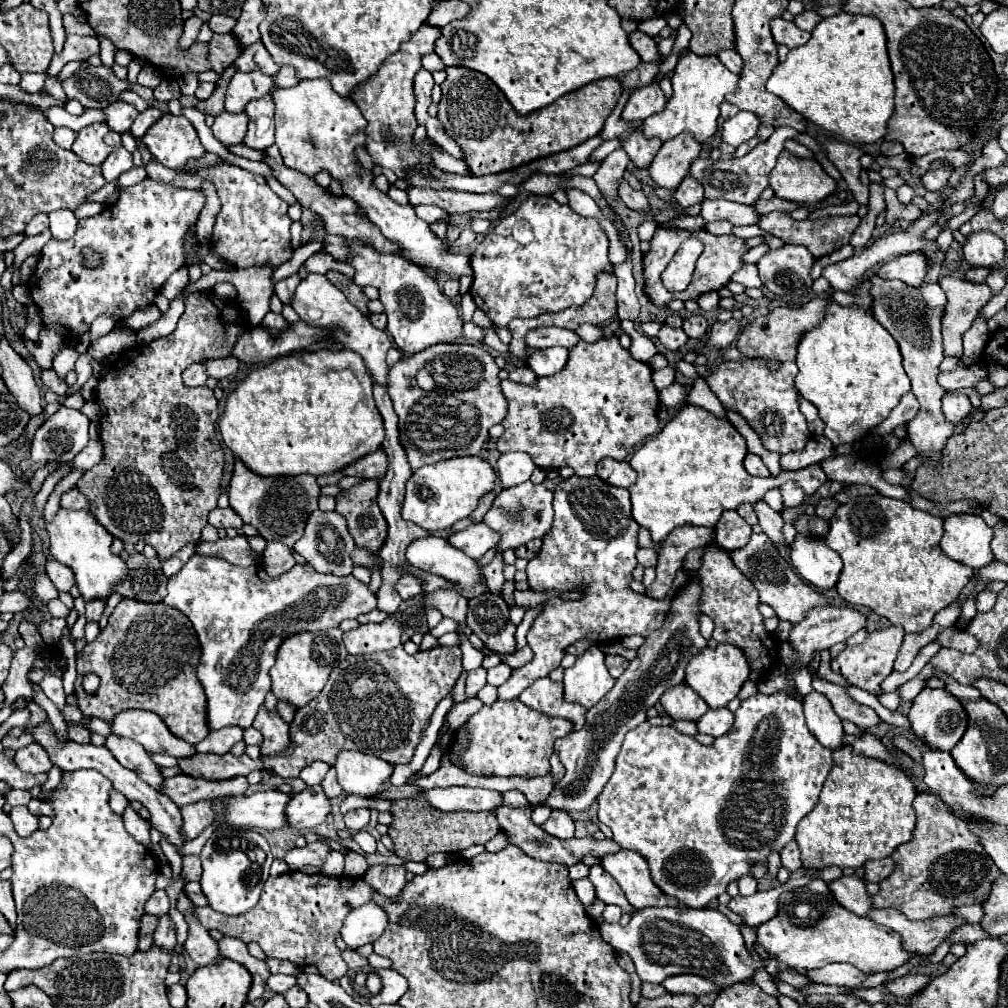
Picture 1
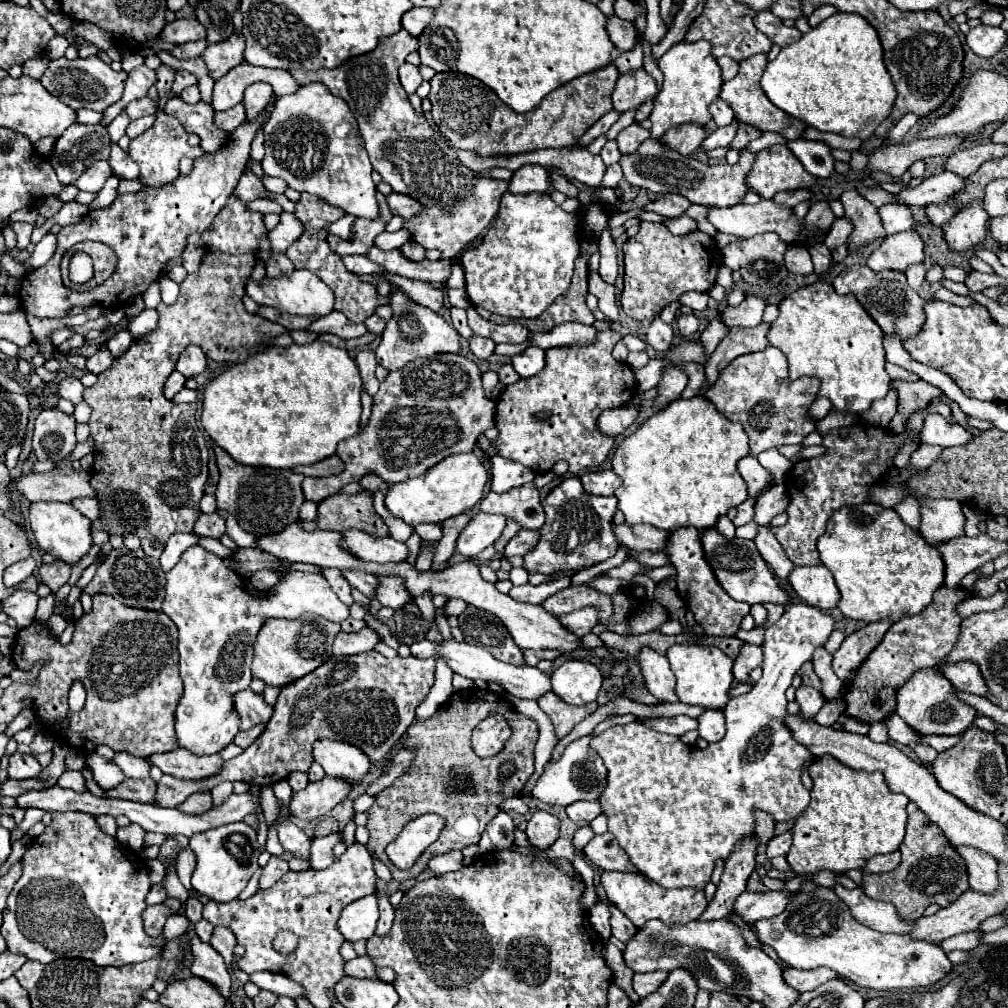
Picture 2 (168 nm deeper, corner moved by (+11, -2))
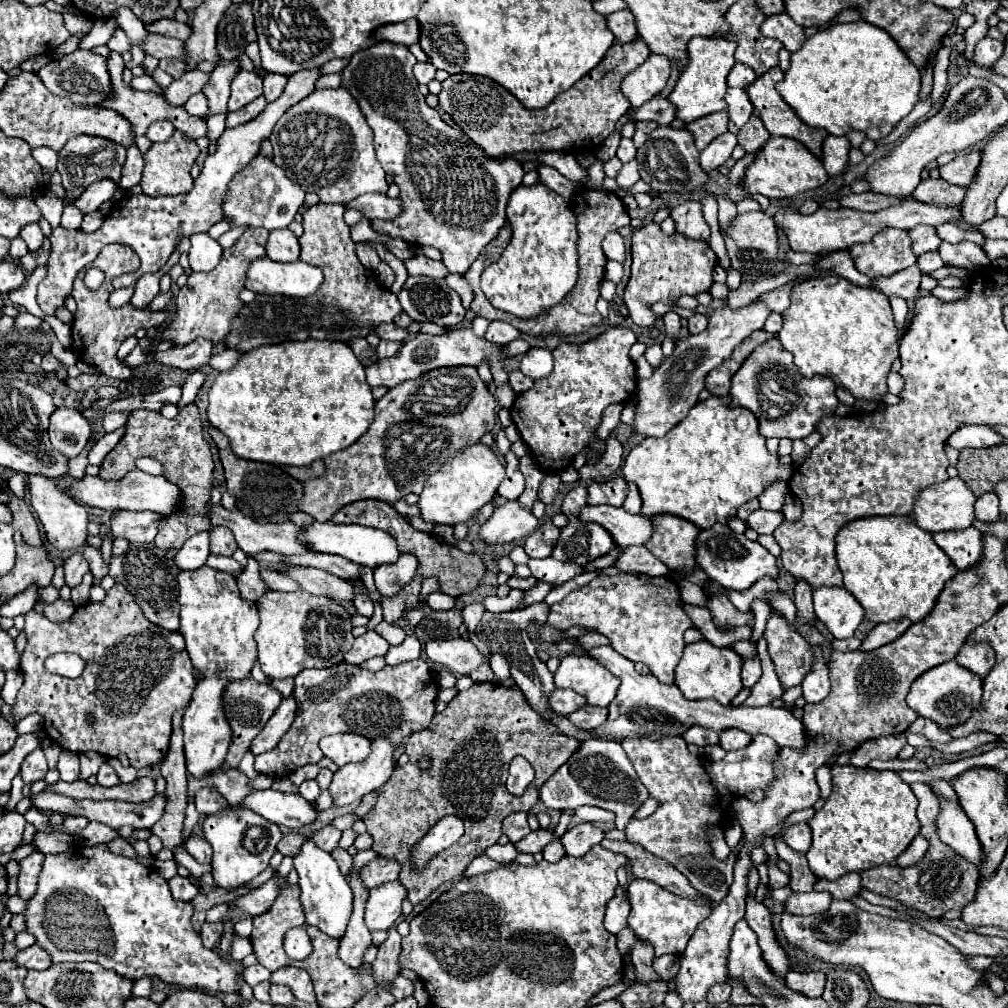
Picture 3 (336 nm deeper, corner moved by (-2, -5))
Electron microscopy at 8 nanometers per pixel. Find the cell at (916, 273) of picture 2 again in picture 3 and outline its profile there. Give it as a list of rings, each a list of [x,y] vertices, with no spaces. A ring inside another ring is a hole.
[[[933,251],[933,253],[925,253],[925,255],[921,255],[921,257],[917,257],[917,267],[921,269],[921,273],[931,273],[931,271],[935,271],[935,269],[939,269],[939,267],[943,267],[945,263],[941,263],[941,257],[937,255],[937,251]]]

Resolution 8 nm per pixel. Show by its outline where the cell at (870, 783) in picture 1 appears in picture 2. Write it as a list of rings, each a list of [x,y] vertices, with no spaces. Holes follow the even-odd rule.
[[[824,756],[820,760],[816,760],[810,768],[810,778],[814,782],[814,788],[810,792],[812,800],[806,808],[804,814],[800,814],[800,820],[796,820],[794,828],[792,828],[792,848],[786,856],[788,864],[796,870],[796,872],[806,872],[806,874],[814,874],[818,870],[830,870],[836,874],[844,874],[846,870],[852,868],[864,868],[864,864],[876,856],[876,854],[890,854],[896,852],[898,846],[904,840],[904,832],[906,832],[906,804],[910,802],[904,794],[894,794],[888,790],[884,776],[880,776],[880,772],[864,772],[864,770],[854,770],[848,768],[844,764],[840,764],[836,758],[832,756]]]

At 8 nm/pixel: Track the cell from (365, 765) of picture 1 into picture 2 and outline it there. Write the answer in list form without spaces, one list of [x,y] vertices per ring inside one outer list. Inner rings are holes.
[[[316,740],[314,760],[330,776],[342,776],[352,782],[358,782],[368,774],[370,760],[360,752],[360,748],[340,742],[340,740]]]

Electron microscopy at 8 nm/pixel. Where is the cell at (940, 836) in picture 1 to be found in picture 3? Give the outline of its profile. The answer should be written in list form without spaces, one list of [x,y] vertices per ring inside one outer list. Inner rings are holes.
[[[911,783],[911,789],[913,789],[915,797],[919,799],[919,807],[917,807],[917,819],[921,823],[919,835],[923,835],[929,841],[925,857],[921,857],[921,861],[909,869],[881,865],[881,867],[861,871],[859,873],[861,887],[865,887],[873,893],[879,893],[883,897],[889,897],[897,903],[903,903],[907,907],[913,907],[913,909],[925,913],[927,917],[939,919],[943,913],[947,913],[951,909],[961,911],[961,907],[965,907],[965,903],[969,903],[969,899],[973,899],[973,891],[977,889],[977,883],[979,883],[979,871],[977,871],[977,867],[973,867],[973,863],[969,863],[967,859],[961,859],[961,855],[957,855],[949,845],[945,845],[939,839],[937,817],[941,813],[941,807],[939,807],[937,795],[929,787],[925,787],[925,783]]]

